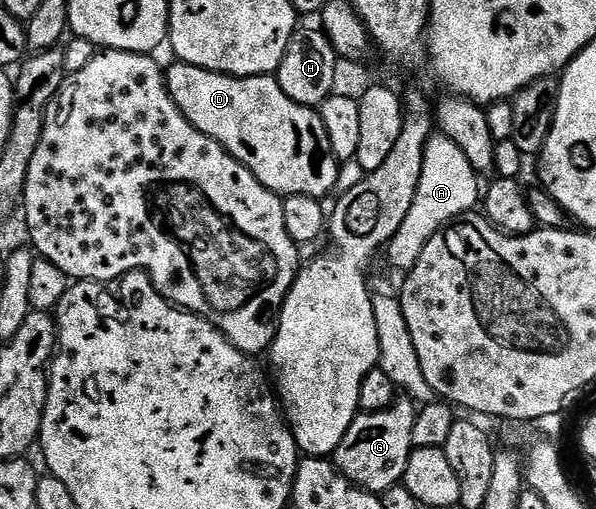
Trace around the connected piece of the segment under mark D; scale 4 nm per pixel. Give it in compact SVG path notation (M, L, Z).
M180 61L174 64L173 68L168 68L165 84L183 117L187 117L192 127L211 137L230 155L235 156L265 188L282 197L306 195L319 200L337 191L337 178L342 164L337 162L331 141L327 141L327 129L323 129L320 114L314 108L291 101L273 75L252 75L240 79L238 75L221 75L218 71L199 69Z

